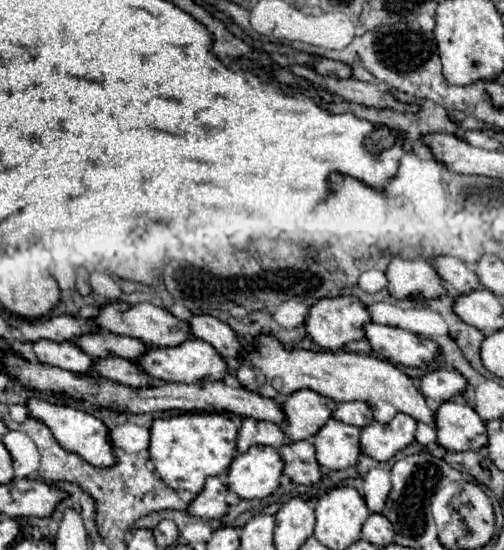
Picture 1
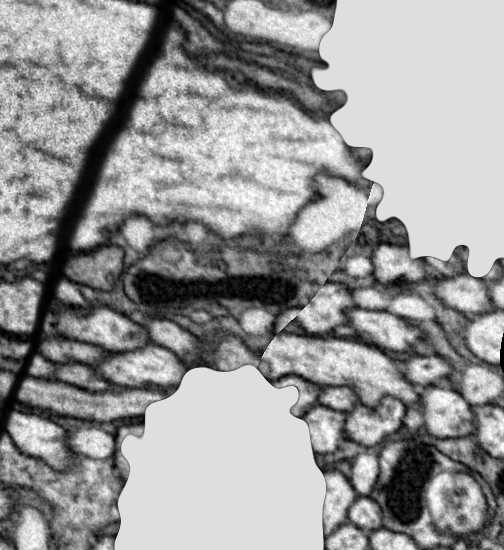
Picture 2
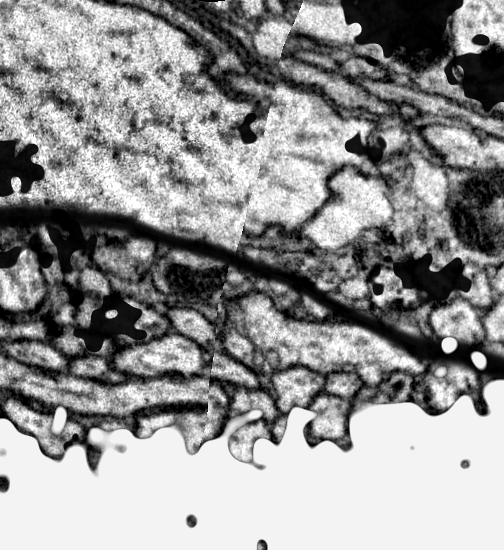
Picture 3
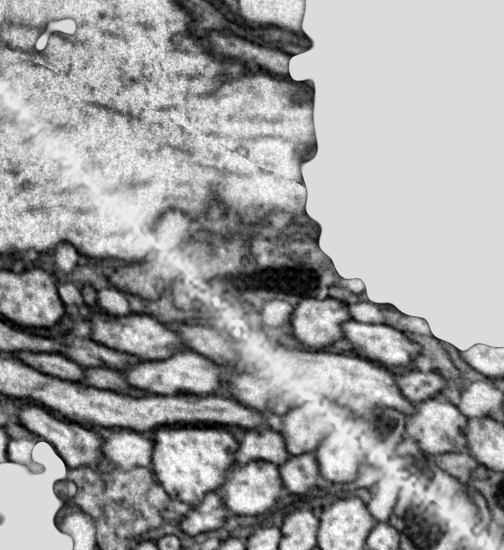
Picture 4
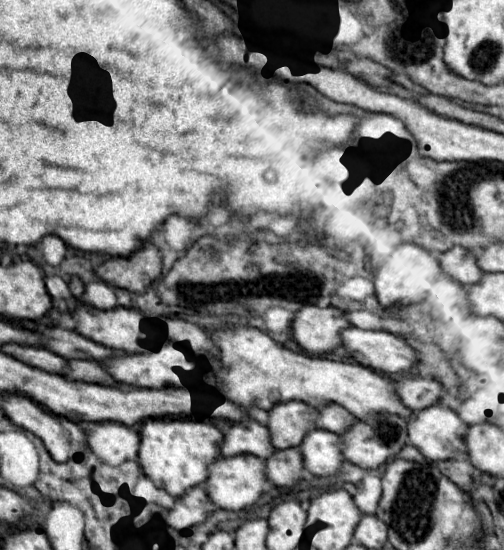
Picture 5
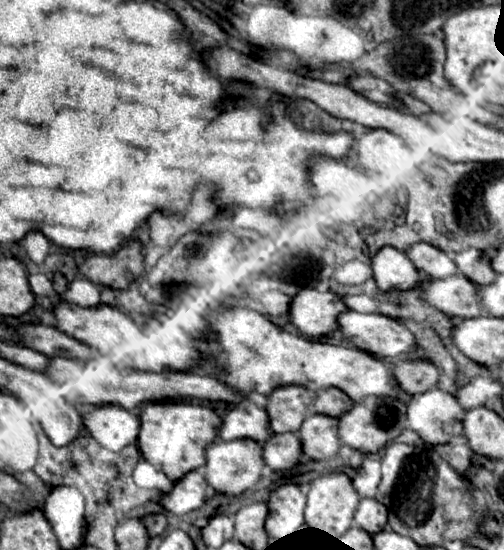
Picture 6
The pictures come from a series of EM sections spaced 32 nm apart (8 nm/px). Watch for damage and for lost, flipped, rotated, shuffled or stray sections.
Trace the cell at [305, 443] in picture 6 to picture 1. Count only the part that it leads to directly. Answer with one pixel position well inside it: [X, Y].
[338, 447]

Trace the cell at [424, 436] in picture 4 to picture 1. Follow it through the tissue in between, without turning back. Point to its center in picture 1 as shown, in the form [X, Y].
[459, 428]

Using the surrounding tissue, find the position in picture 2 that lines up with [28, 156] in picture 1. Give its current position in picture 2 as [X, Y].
[61, 180]

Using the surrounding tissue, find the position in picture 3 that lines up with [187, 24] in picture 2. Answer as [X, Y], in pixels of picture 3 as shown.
[216, 47]

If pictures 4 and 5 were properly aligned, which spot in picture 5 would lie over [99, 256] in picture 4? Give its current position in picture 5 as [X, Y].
[87, 251]

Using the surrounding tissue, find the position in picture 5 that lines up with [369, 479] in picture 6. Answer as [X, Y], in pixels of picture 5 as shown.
[369, 495]

